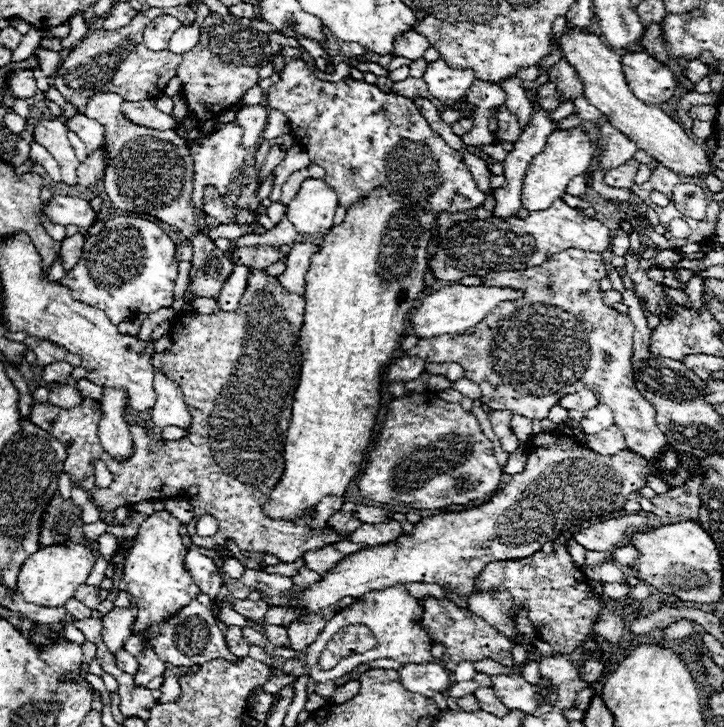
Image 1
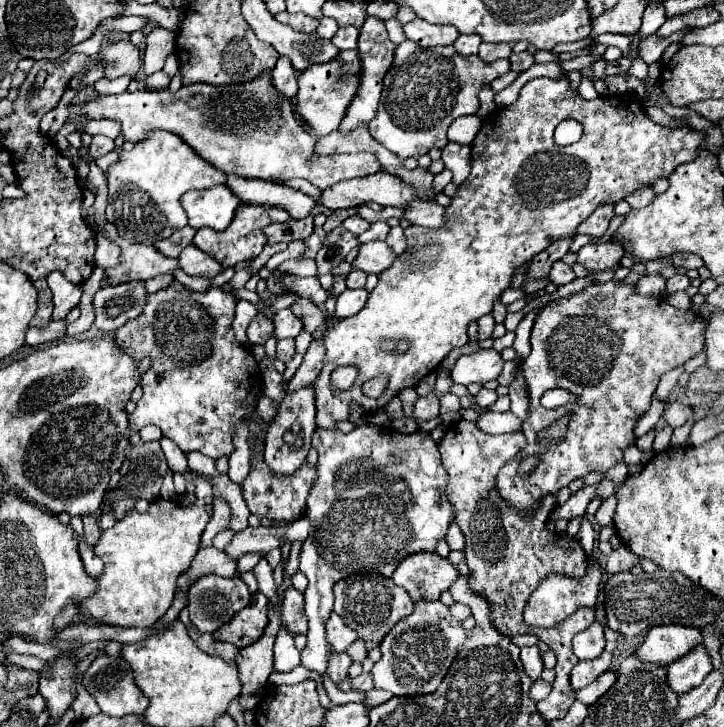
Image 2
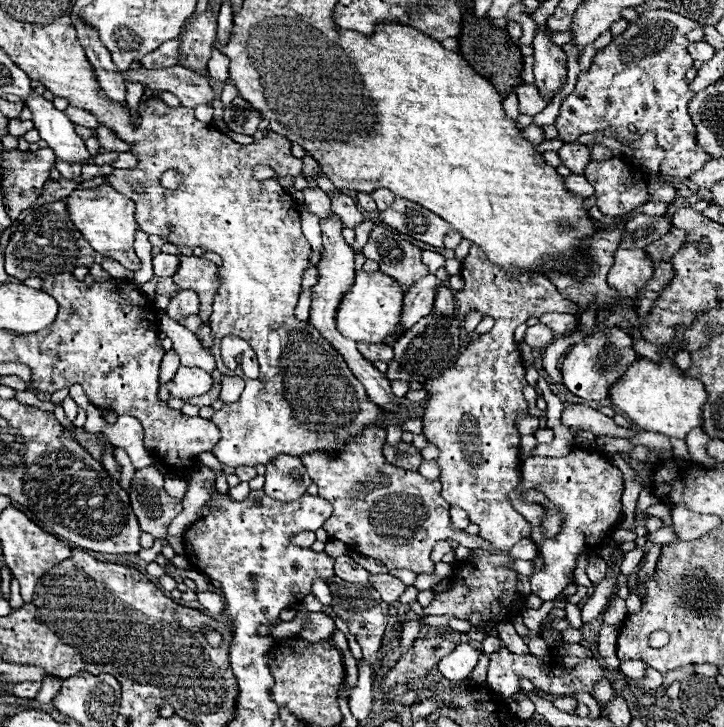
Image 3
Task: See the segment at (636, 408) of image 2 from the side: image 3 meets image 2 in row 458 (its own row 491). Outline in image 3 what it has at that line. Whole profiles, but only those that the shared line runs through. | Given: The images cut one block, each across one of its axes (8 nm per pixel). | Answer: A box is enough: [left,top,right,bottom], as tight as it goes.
[510,450,624,600]

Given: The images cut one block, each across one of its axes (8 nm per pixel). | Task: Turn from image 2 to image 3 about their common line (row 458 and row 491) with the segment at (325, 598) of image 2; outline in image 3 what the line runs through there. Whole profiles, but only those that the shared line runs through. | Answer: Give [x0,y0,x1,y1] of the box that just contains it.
[300,426,493,574]

